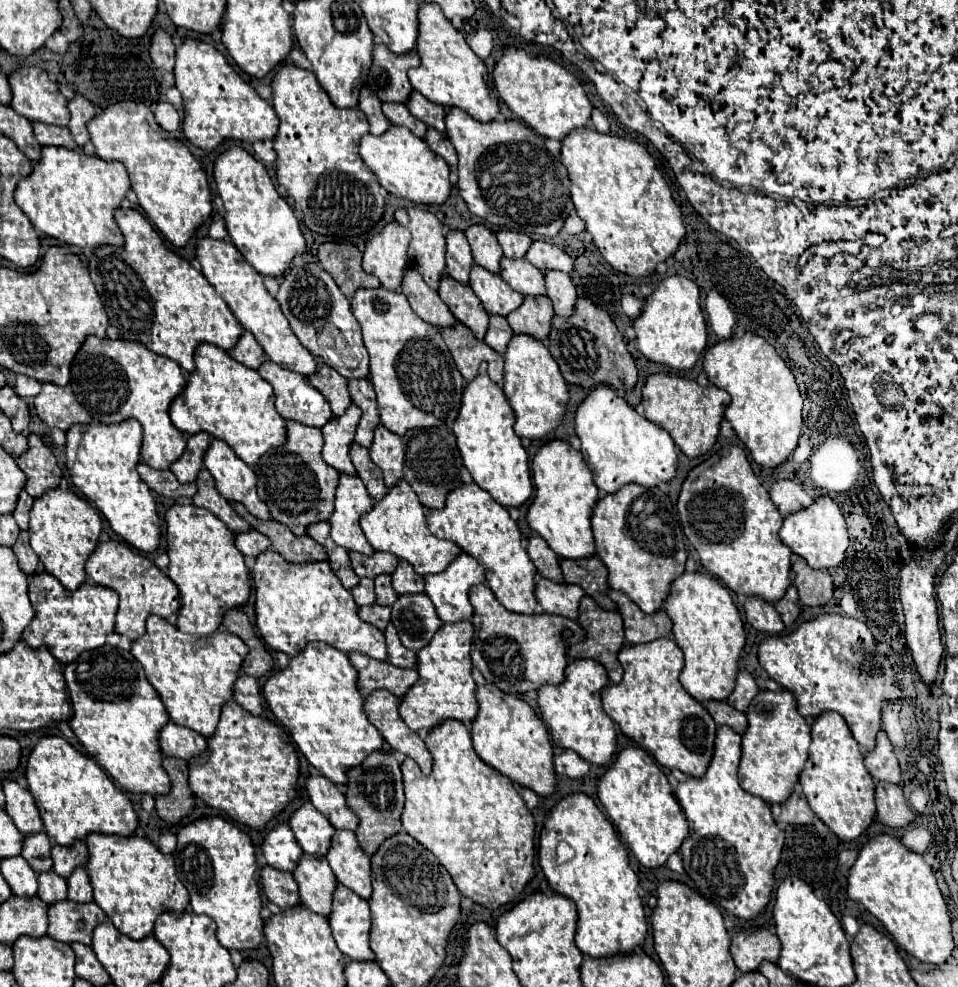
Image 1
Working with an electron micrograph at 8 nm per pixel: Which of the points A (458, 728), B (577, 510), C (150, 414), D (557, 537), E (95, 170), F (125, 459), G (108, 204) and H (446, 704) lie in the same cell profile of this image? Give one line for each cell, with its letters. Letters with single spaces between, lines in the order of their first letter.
A
B D
C
E G
F
H

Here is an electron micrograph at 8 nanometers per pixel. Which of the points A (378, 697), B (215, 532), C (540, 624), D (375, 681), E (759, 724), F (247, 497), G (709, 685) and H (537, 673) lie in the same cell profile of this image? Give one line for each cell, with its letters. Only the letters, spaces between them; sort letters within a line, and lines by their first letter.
A
B
C H
D
E
F
G

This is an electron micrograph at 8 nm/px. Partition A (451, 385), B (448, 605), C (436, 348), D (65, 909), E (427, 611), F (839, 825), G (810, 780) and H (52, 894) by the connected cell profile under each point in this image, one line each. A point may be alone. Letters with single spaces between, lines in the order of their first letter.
A C
B
D
E
F G
H

